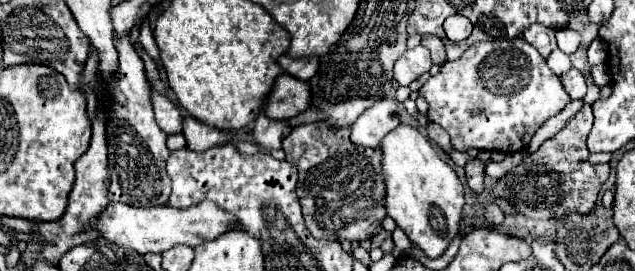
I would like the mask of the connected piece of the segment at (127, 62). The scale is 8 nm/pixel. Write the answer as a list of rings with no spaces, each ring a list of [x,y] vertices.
[[[115,36],[115,48],[119,52],[119,70],[111,78],[101,78],[99,56],[91,46],[89,58],[85,62],[79,88],[85,92],[87,86],[93,88],[97,98],[97,114],[105,120],[107,148],[109,148],[109,200],[123,202],[129,206],[163,206],[171,194],[171,182],[165,172],[165,162],[169,158],[167,134],[157,126],[153,116],[151,84],[145,76],[143,60],[133,48],[129,36]]]

